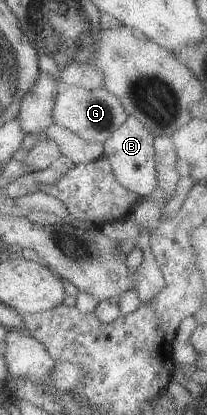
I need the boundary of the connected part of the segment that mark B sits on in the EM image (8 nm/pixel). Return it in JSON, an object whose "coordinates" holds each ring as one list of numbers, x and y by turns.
{"coordinates":[[127,116,124,123,104,141,103,156,108,159,116,181,124,189,147,196,156,189,157,177,154,163,153,135,134,117]]}

